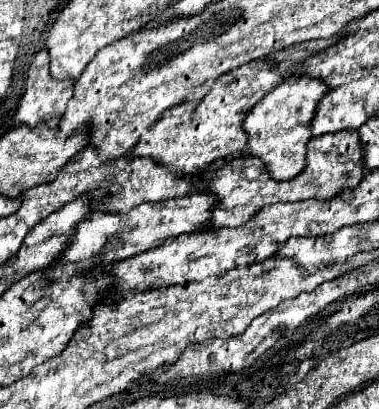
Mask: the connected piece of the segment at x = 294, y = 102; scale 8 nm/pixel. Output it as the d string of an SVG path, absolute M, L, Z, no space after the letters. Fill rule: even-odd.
M308 75L286 81L264 99L260 99L244 119L244 129L250 135L248 149L254 157L260 157L266 163L274 179L288 181L306 169L306 145L314 137L310 131L310 123L320 97L324 97L328 89L330 87L324 85L324 81Z

